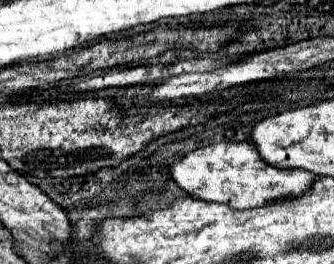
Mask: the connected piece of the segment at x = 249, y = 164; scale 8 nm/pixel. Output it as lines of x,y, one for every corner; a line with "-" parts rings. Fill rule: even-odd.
219,142
187,154
171,166
173,180
189,194
205,202
221,202
235,210
259,208
271,200
291,200
303,196
315,182
315,174
305,170
273,168
259,156
251,142

